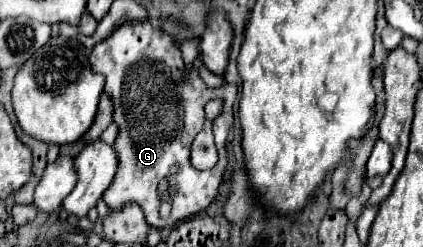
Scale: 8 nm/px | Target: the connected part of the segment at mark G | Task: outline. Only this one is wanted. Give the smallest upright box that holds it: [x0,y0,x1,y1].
[89,21,237,229]

